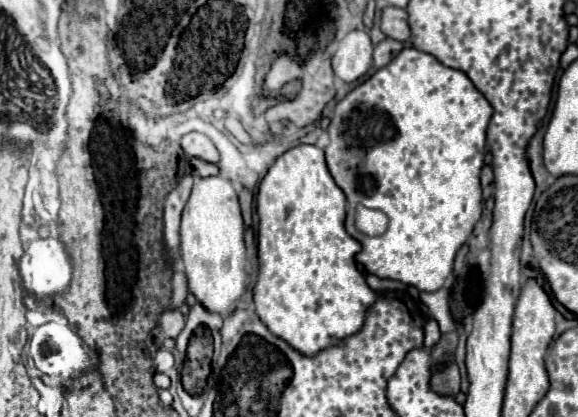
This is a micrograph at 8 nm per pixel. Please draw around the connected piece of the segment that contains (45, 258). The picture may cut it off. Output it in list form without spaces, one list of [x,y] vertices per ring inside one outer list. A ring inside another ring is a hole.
[[[55,231],[47,237],[35,239],[29,245],[29,249],[23,253],[23,257],[19,261],[19,275],[21,275],[23,289],[35,297],[53,297],[53,295],[61,295],[69,289],[69,283],[73,277],[73,263],[71,263],[69,251],[65,249],[65,245],[61,243],[61,239]]]

